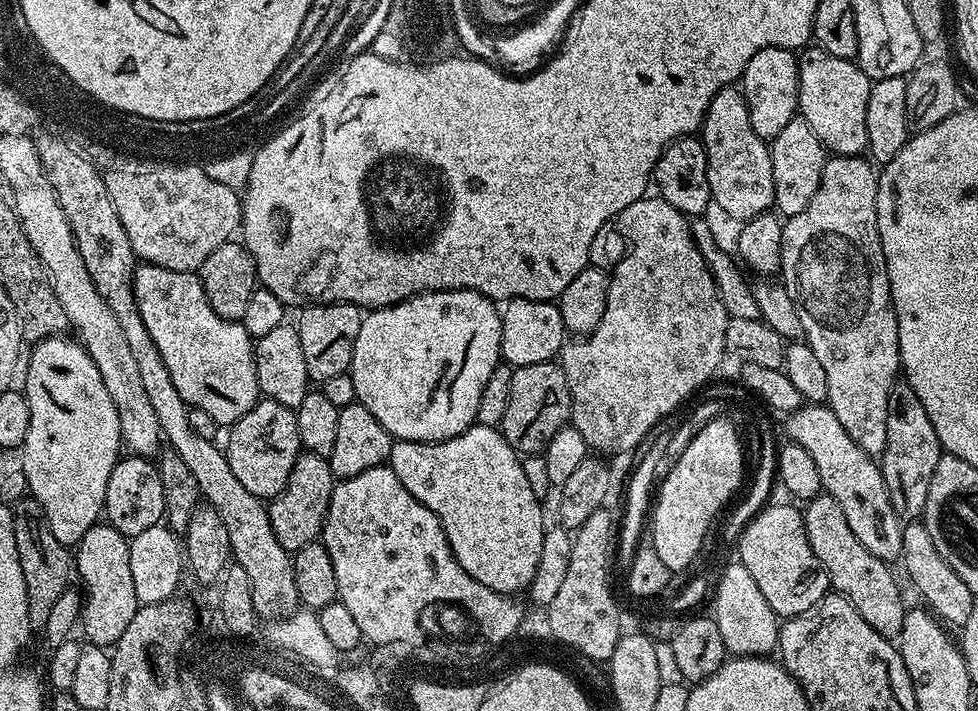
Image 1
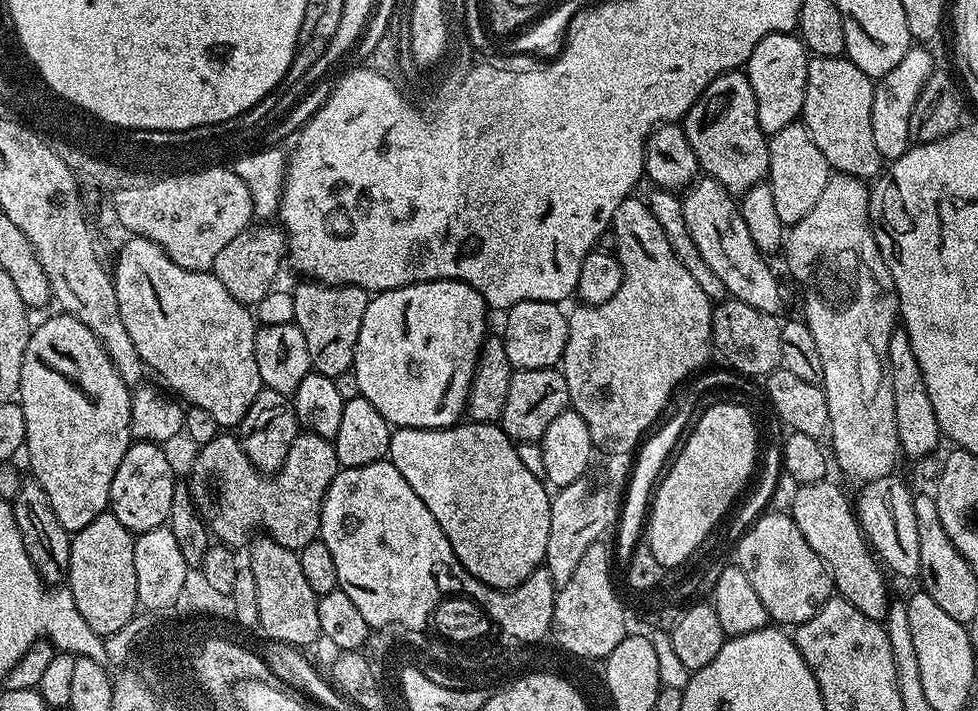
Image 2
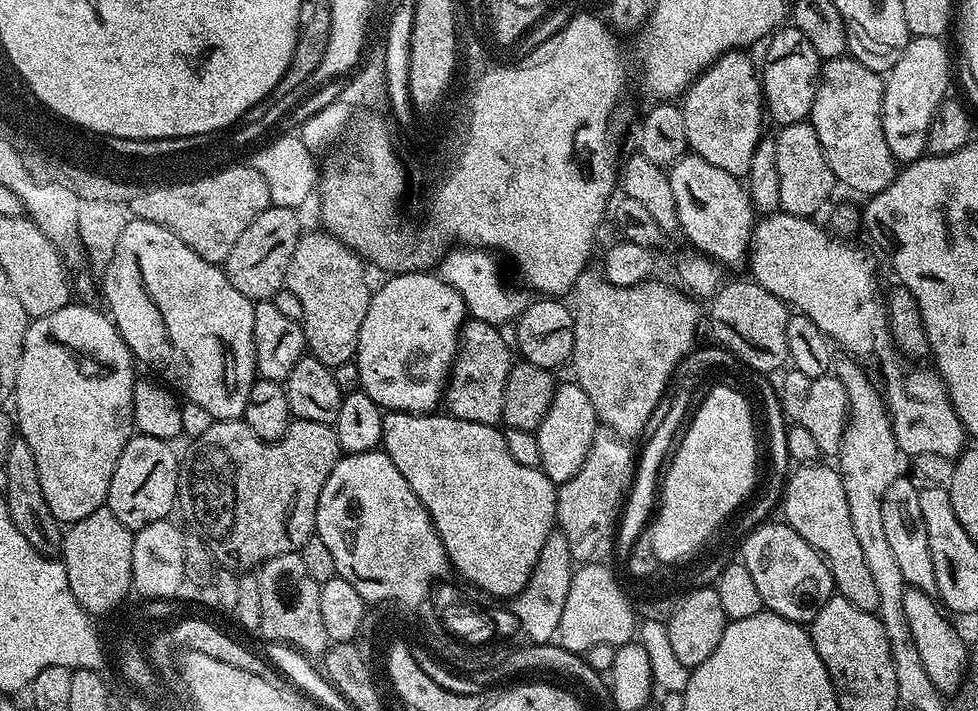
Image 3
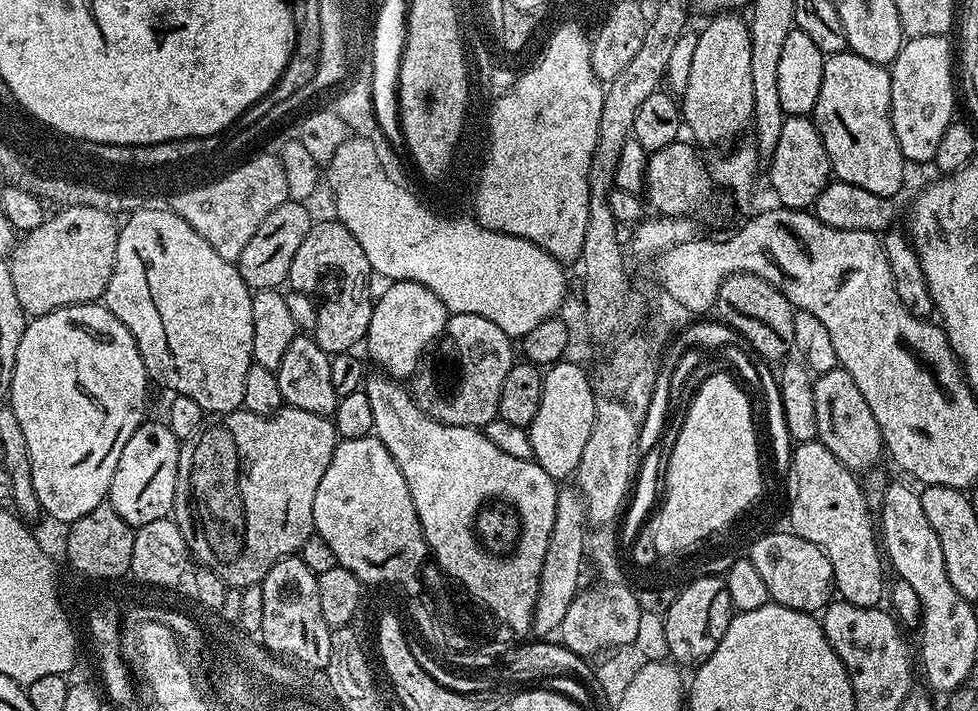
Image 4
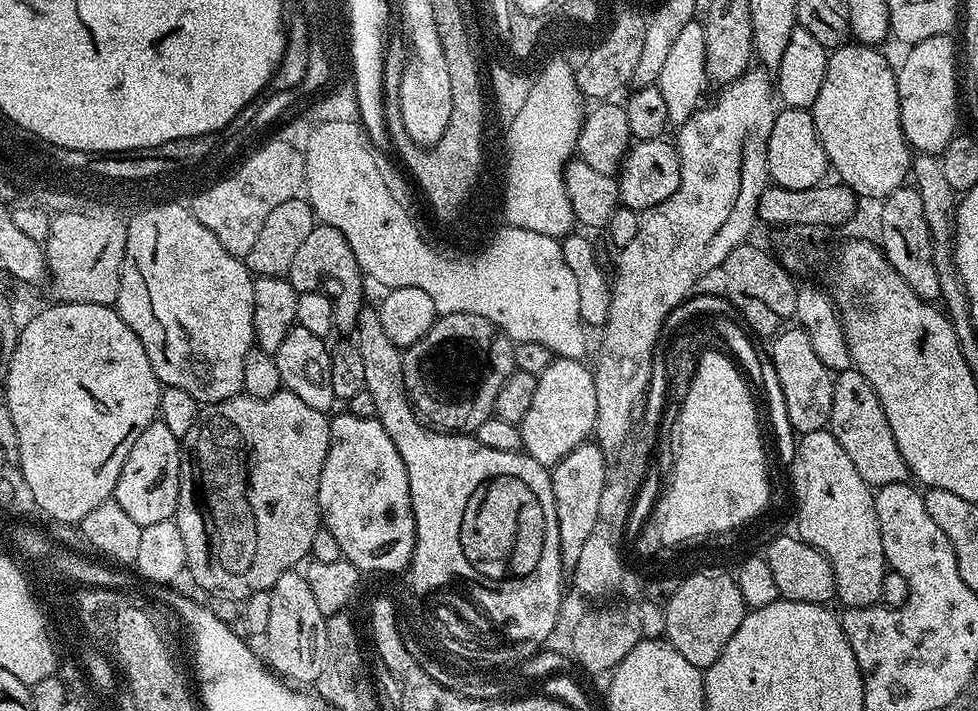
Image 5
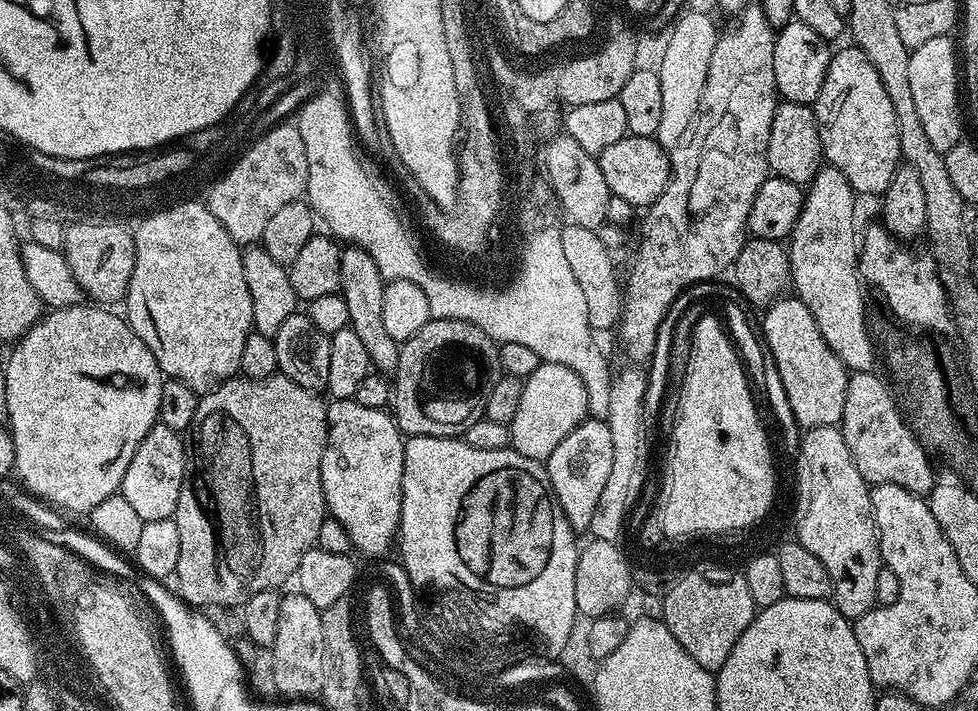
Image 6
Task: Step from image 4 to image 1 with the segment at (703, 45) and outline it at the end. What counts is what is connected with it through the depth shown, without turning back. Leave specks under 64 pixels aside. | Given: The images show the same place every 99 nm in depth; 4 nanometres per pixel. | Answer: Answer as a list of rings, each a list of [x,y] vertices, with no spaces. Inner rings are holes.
[[[729,86],[714,94],[698,139],[706,150],[706,178],[710,178],[710,194],[715,207],[720,207],[735,222],[743,222],[775,205],[772,149],[769,141],[754,134],[754,126],[750,126],[750,110],[739,87]]]

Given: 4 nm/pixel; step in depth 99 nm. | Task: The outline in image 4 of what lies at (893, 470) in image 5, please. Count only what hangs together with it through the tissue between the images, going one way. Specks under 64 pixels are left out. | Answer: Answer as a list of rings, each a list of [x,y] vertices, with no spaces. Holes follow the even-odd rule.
[[[837,366],[819,373],[812,381],[812,389],[814,415],[818,418],[816,439],[850,471],[857,474],[870,471],[879,462],[880,455],[885,455],[886,449],[878,422],[874,422],[874,414],[870,414],[870,406],[866,406],[866,398],[862,398],[862,390],[858,390],[854,378],[850,378],[845,368]]]

